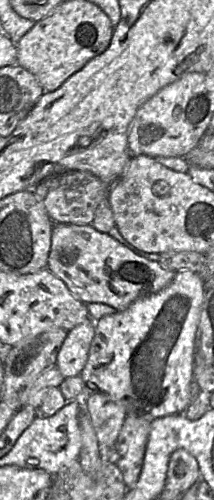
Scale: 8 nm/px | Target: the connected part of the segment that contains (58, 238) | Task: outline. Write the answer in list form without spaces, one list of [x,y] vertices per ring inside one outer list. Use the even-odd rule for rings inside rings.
[[[57,224],[52,228],[47,269],[67,286],[82,303],[102,303],[116,311],[125,310],[139,298],[155,294],[173,280],[176,272],[161,267],[159,262],[135,255],[108,234],[98,232],[91,225]]]

